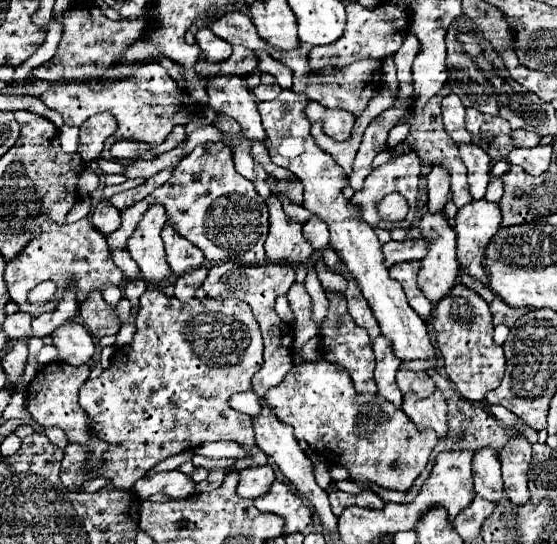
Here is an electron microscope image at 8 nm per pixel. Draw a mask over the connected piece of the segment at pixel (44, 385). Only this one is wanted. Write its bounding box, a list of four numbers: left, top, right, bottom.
[27,362,107,470]

